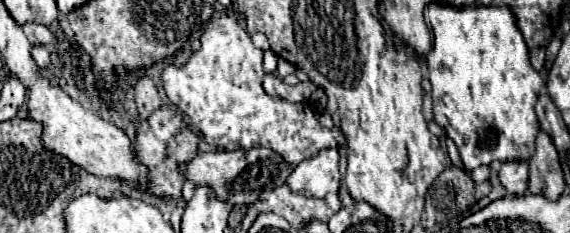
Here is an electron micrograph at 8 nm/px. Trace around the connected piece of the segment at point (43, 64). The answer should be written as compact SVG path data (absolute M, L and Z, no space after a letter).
M33 46L31 56L33 56L33 60L35 60L35 64L41 72L51 68L51 50L49 50L49 46Z

